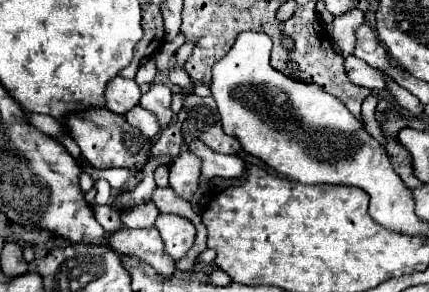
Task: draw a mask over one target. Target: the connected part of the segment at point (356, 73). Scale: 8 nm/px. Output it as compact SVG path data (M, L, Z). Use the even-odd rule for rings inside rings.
M355 55L345 57L345 69L349 79L355 85L367 87L367 89L385 89L385 77L381 71L373 69L371 65L365 65L365 61L357 59Z

